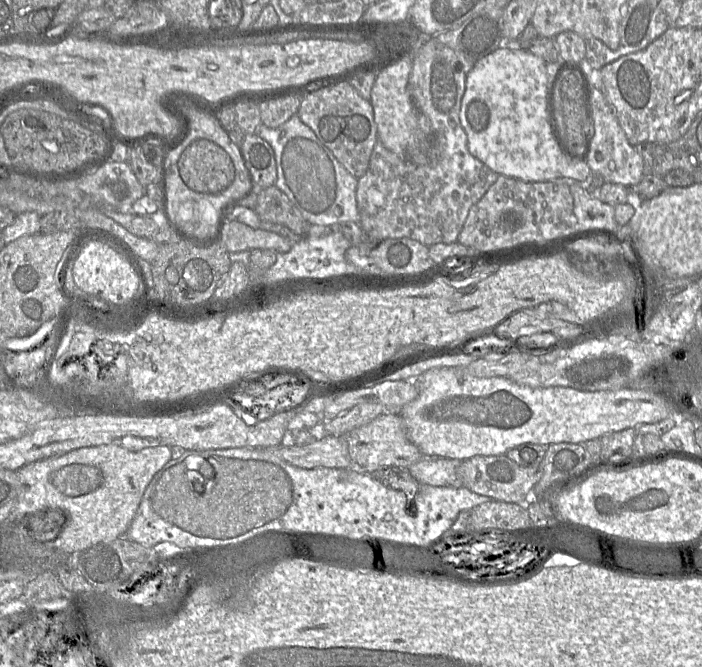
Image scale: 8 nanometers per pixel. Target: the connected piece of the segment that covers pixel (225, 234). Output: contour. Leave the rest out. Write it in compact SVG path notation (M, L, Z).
M224 220L221 241L228 253L251 251L253 249L274 250L277 253L288 252L292 244L282 236L263 229L233 221Z

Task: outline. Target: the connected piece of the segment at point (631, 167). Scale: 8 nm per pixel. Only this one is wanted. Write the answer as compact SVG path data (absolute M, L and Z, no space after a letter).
M586 59L581 65L587 76L587 87L592 116L592 136L590 137L586 162L593 174L601 175L605 181L622 184L627 188L638 184L643 178L646 168L642 156L627 139L619 124L618 118L600 88L602 76L600 70L592 68Z

